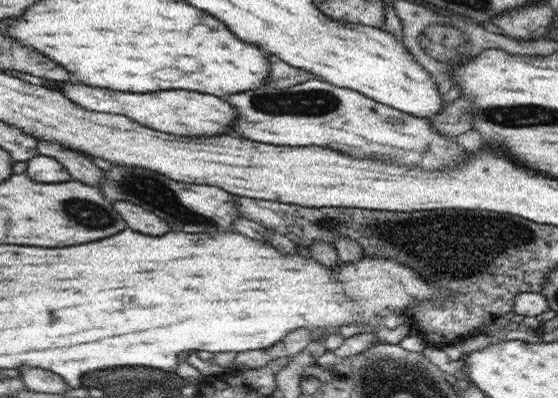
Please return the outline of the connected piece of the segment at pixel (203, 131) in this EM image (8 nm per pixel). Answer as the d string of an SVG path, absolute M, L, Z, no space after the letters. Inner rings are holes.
M65 83L59 87L65 97L73 103L79 103L91 111L124 115L141 125L185 137L215 136L225 134L231 121L237 118L237 111L225 98L208 93L187 91L187 89L167 89L167 91L151 91L151 93L123 93L115 89L91 87L85 83Z

